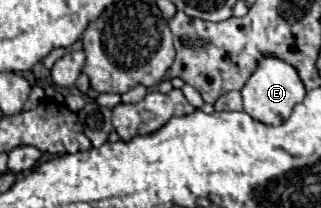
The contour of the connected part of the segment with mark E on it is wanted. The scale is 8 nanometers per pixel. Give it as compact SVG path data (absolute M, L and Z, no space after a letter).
M267 55L259 61L257 71L245 83L241 97L243 97L243 109L245 109L247 115L251 115L251 119L267 123L267 125L281 125L291 115L293 107L299 101L303 101L305 87L299 79L297 71L289 63Z

